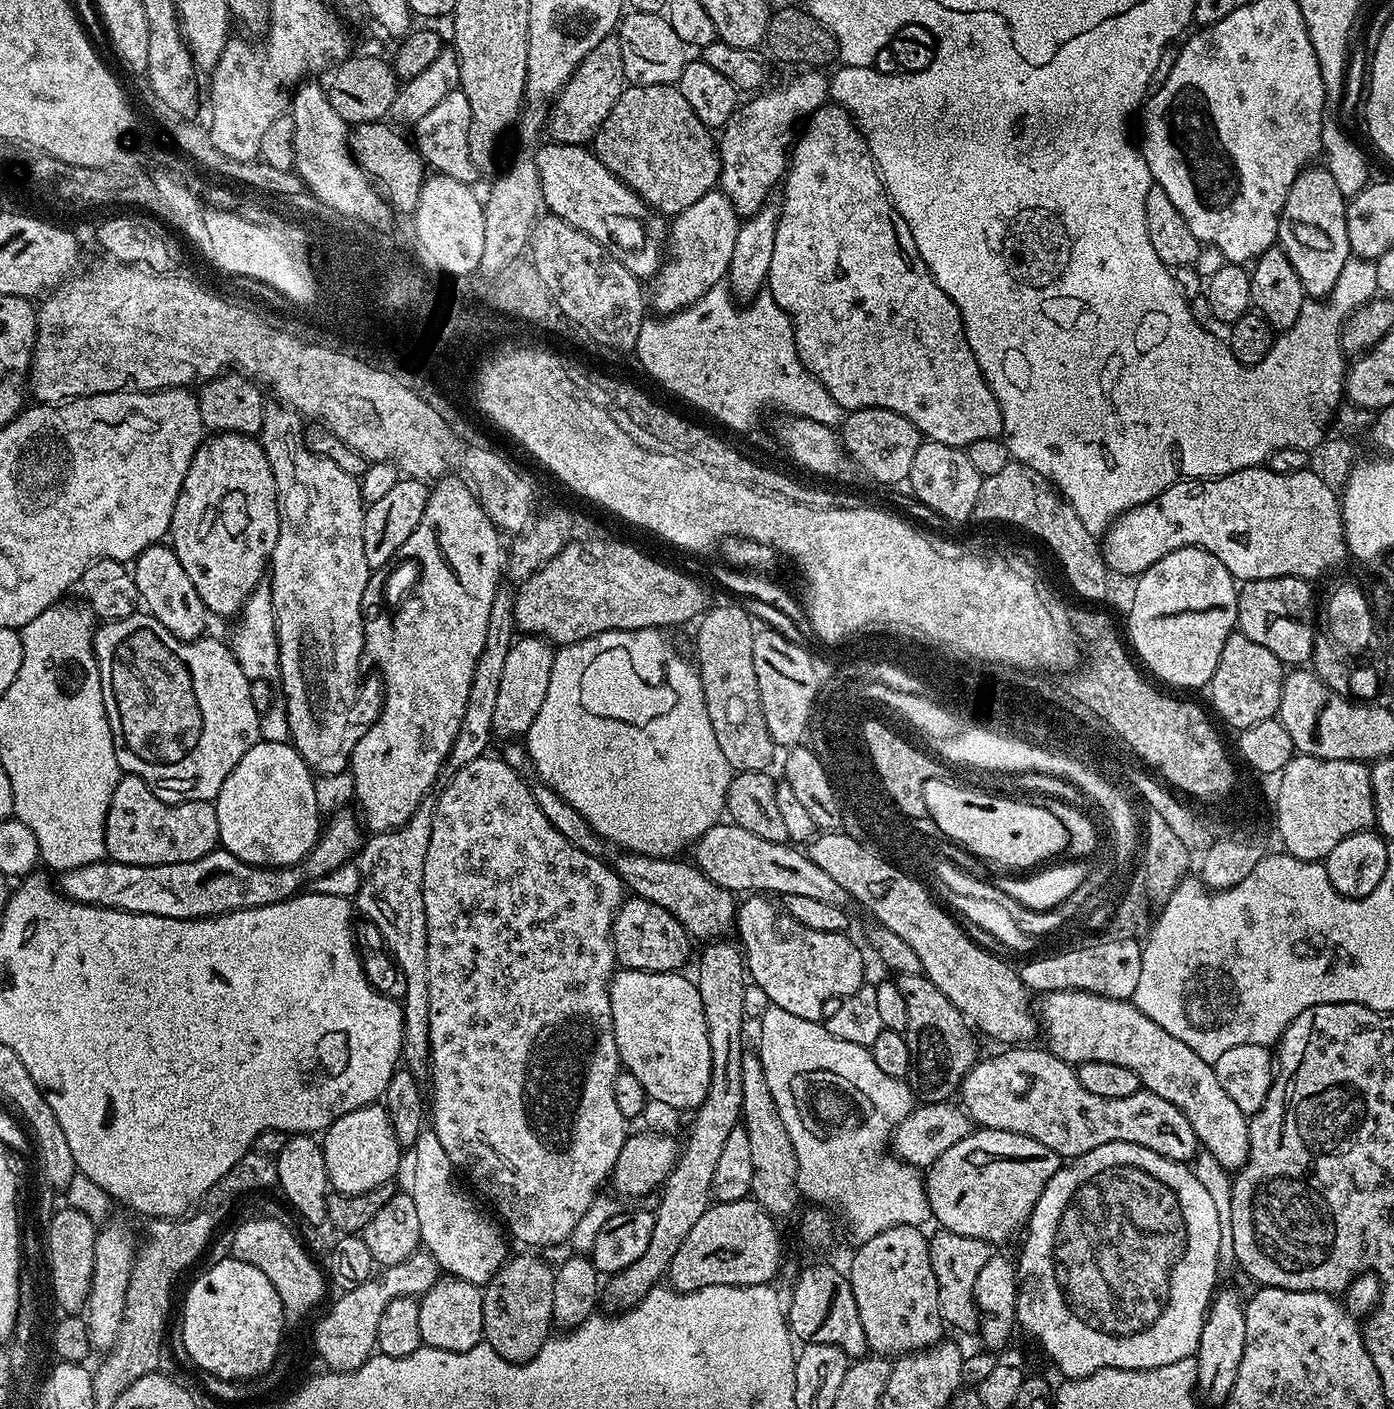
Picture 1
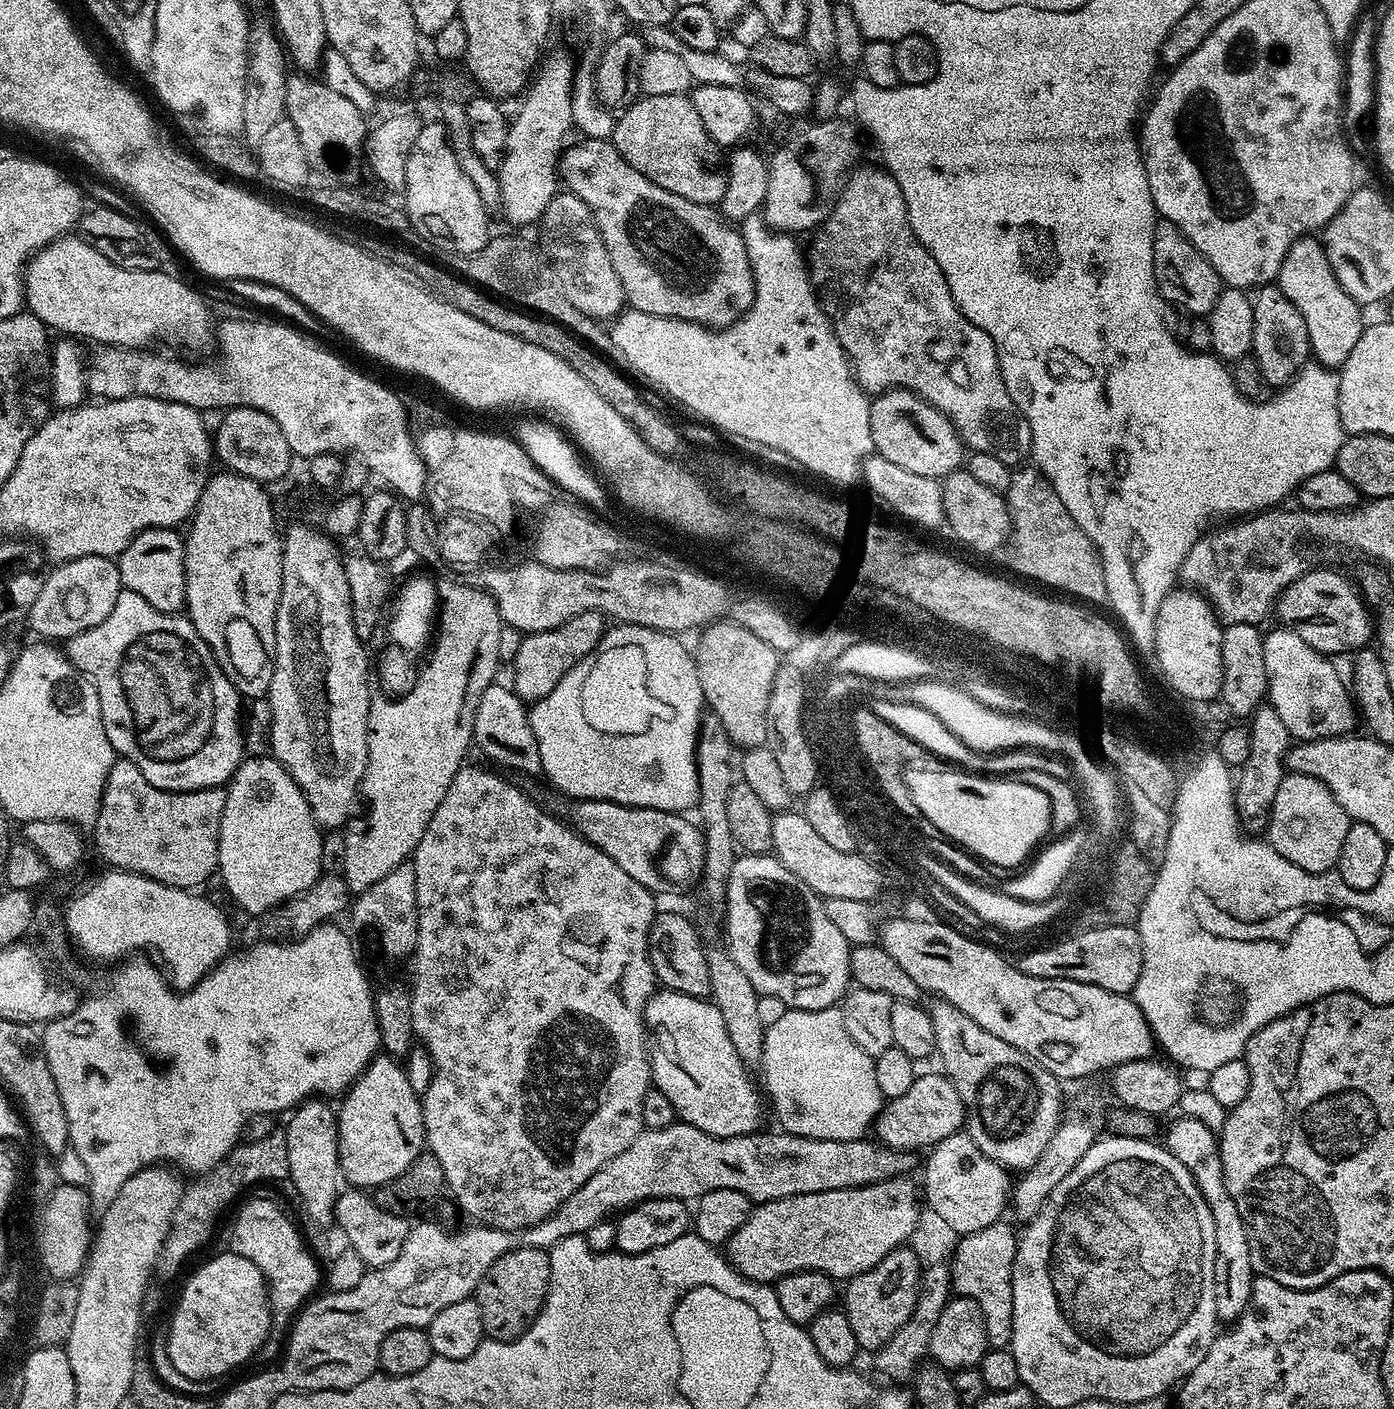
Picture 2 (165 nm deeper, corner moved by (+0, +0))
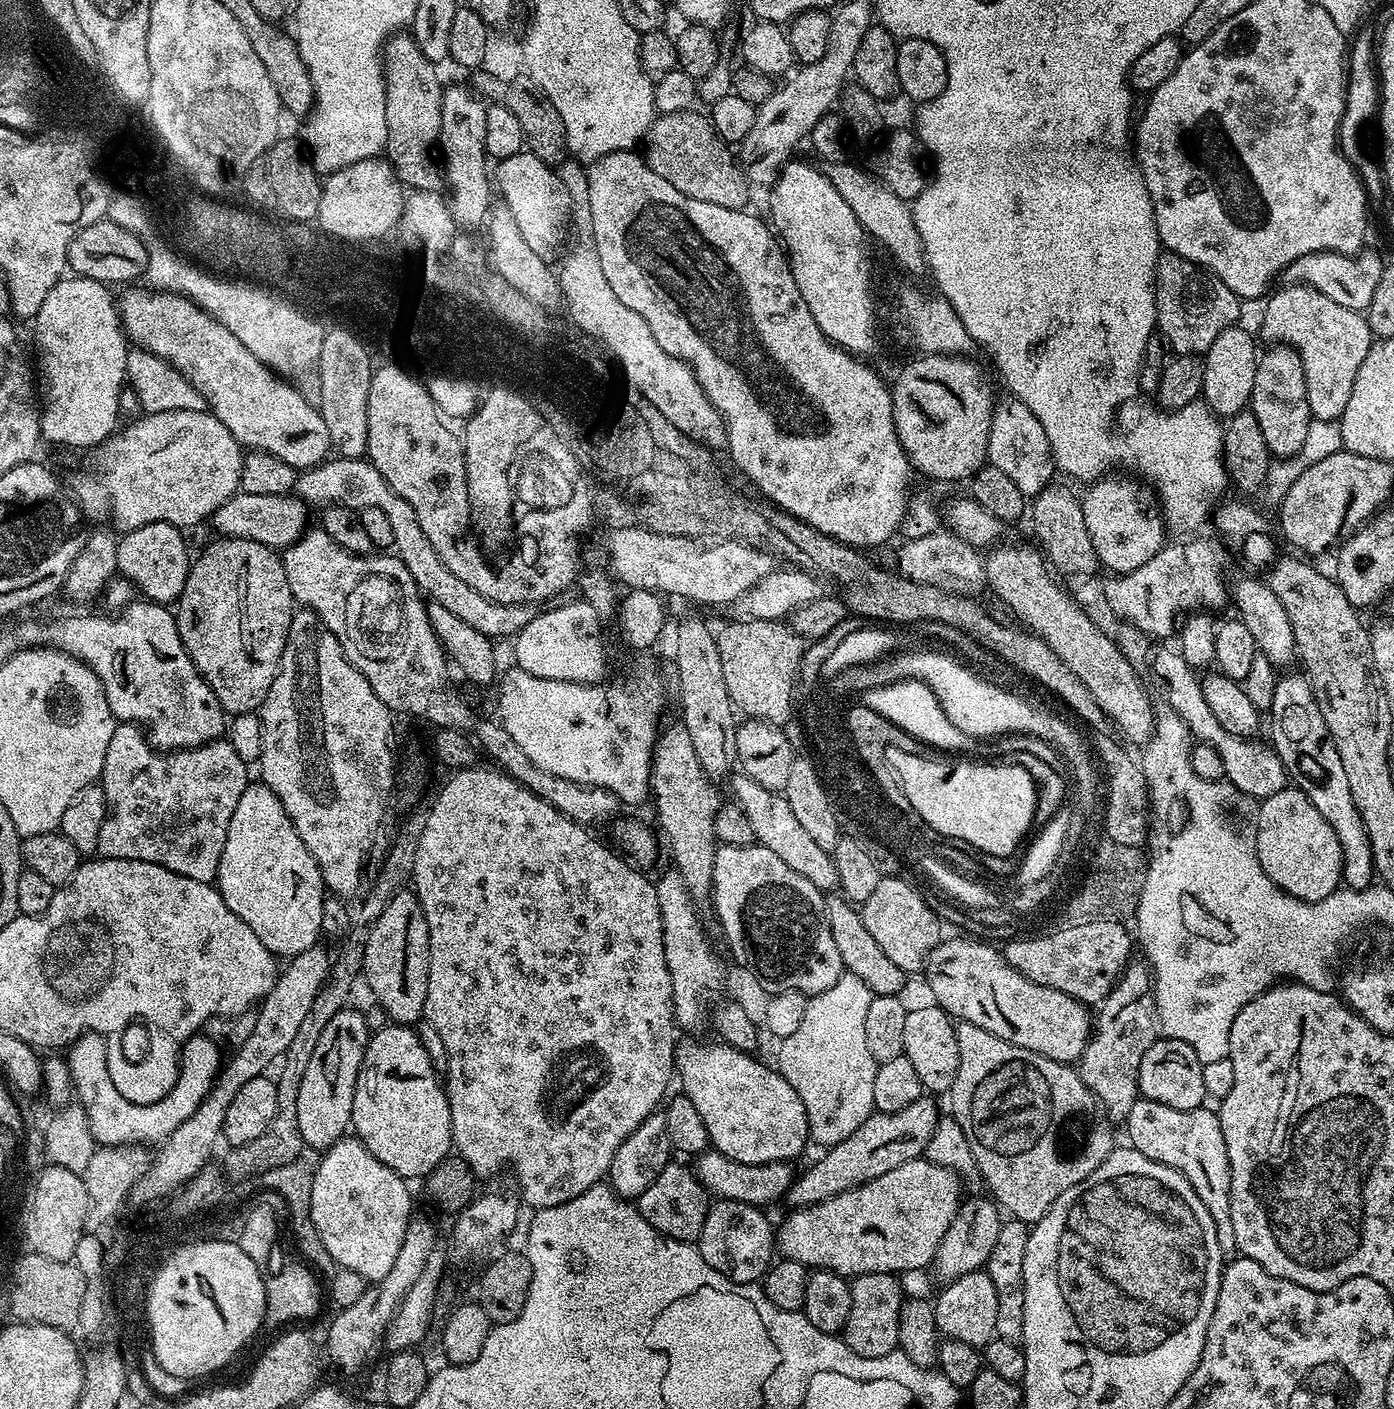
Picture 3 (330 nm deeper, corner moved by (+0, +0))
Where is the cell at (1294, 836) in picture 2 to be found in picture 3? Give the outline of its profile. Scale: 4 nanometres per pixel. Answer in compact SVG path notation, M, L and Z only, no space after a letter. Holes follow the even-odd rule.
M1289 786L1278 790L1278 794L1270 794L1270 798L1259 801L1256 812L1256 840L1254 836L1254 847L1256 849L1256 857L1262 866L1262 870L1266 870L1266 874L1270 877L1283 892L1289 892L1294 898L1305 900L1306 902L1318 902L1322 898L1326 898L1331 892L1341 887L1344 871L1342 870L1342 846L1338 842L1338 834L1334 834L1330 822L1326 822L1326 818L1322 818L1322 814L1314 806L1314 802L1310 802L1310 798L1306 794L1302 794L1302 790L1295 786Z

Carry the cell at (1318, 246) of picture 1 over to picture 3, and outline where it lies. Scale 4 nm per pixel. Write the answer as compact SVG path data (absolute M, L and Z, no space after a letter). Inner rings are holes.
M1284 284L1274 292L1267 297L1259 339L1276 340L1272 342L1291 348L1300 357L1302 370L1306 370L1306 394L1313 417L1339 421L1346 402L1350 402L1358 366L1362 366L1362 358L1366 358L1374 342L1367 319L1346 306L1338 306L1338 302L1326 298L1322 290L1314 290L1308 284Z

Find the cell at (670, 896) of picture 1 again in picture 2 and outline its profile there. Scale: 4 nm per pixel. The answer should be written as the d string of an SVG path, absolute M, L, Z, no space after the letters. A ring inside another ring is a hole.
M493 682L479 699L474 716L473 741L492 761L526 774L539 775L543 771L541 754L528 713L525 703L511 687Z

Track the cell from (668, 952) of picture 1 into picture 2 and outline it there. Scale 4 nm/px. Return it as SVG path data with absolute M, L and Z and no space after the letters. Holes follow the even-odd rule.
M661 911L652 923L648 935L648 953L650 962L656 971L656 979L665 989L690 994L703 1000L711 997L712 983L710 970L706 962L705 941L700 941L700 932L684 916L676 912Z

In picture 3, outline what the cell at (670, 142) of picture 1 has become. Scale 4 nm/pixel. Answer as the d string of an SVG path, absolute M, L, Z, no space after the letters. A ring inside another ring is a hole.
M697 110L687 112L675 112L674 114L660 114L652 121L648 128L646 145L646 159L654 174L662 174L674 190L686 194L686 198L698 198L698 202L714 202L714 206L726 206L727 208L747 209L748 191L750 185L744 176L744 170L739 163L734 162L734 152L729 145L716 133L711 119Z

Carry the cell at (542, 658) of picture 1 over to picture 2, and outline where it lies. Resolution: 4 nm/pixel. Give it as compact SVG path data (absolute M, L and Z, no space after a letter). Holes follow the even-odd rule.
M587 612L578 614L570 622L554 630L527 633L523 637L517 657L510 665L511 687L524 702L544 700L550 690L554 690L554 686L558 686L558 682L562 682L562 678L566 678L566 674L570 674L574 666L578 666L578 662L582 662L582 658L596 651L605 631L605 617L598 612Z

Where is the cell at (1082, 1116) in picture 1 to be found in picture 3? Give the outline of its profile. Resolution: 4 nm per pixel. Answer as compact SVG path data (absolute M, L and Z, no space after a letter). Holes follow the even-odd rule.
M925 1094L910 1106L906 1106L906 1110L898 1110L897 1112L873 1111L872 1115L866 1118L866 1122L862 1122L862 1126L858 1126L858 1130L854 1130L854 1134L850 1134L850 1138L831 1145L825 1151L828 1153L817 1164L810 1165L801 1176L799 1173L793 1179L791 1186L788 1187L787 1203L792 1203L793 1209L807 1208L810 1204L821 1204L823 1200L828 1200L831 1196L837 1196L850 1191L851 1188L862 1186L882 1174L890 1174L890 1170L894 1170L894 1166L902 1166L902 1162L921 1159L926 1150L926 1142L930 1142L930 1134L934 1134L938 1119L936 1104L931 1099L935 1100L931 1095Z

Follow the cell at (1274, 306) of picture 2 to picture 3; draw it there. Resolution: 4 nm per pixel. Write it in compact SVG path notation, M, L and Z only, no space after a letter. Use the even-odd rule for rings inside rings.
M1276 346L1273 352L1259 357L1254 370L1254 390L1250 407L1254 418L1258 418L1258 427L1262 430L1262 438L1266 438L1269 453L1276 458L1296 458L1304 448L1308 437L1308 428L1312 425L1313 414L1306 394L1306 370L1302 370L1300 357L1287 346Z

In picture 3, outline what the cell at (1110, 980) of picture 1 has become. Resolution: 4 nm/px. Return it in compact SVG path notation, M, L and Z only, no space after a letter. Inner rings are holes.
M1095 920L1082 926L1064 926L1049 937L1037 938L1031 949L1011 951L1008 965L1030 978L1030 982L1038 982L1038 986L1062 990L1062 994L1070 994L1070 998L1085 1006L1099 1006L1133 959L1134 936L1124 928L1127 927L1118 920Z

